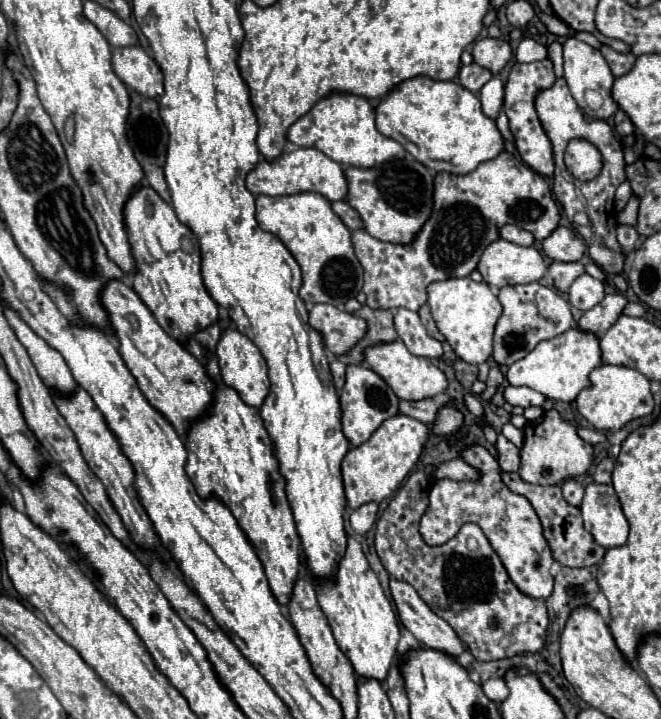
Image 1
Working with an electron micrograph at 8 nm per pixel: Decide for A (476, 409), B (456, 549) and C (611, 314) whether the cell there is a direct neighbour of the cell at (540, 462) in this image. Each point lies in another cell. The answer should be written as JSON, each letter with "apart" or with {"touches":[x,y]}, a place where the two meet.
{"A":"apart","B":"apart","C":"apart"}

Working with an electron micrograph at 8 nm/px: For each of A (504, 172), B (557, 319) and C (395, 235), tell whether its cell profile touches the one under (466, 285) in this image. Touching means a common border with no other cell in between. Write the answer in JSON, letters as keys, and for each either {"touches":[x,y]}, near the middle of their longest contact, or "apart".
{"A":{"touches":[441,280]},"B":{"touches":[494,329]},"C":"apart"}

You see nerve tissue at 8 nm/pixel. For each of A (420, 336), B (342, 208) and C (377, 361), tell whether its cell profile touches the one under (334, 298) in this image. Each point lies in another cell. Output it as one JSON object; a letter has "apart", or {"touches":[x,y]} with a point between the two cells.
{"A":"apart","B":{"touches":[339,217]},"C":"apart"}

